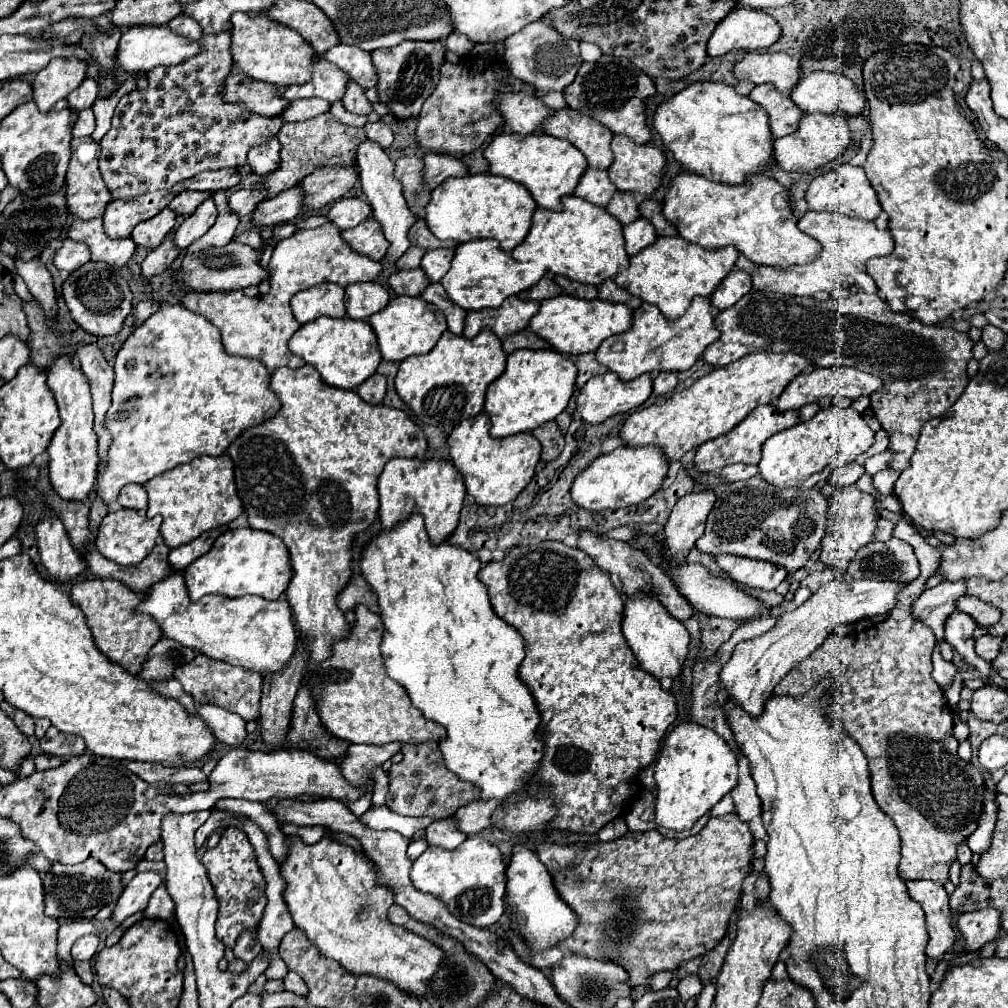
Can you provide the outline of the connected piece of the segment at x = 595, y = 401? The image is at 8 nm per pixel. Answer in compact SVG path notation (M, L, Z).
M604 373L598 377L592 377L578 393L576 397L576 411L580 413L580 417L590 423L590 425L598 425L602 421L606 421L612 415L618 413L626 413L630 409L640 407L652 393L652 377L650 375L642 375L636 377L634 381L620 381L614 373Z

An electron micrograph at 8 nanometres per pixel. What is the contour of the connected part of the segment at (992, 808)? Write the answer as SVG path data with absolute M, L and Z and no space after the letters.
M992 791L984 793L984 815L980 819L978 829L968 837L968 847L972 849L972 853L982 855L990 849L990 837L996 825L996 803L994 803L994 795Z

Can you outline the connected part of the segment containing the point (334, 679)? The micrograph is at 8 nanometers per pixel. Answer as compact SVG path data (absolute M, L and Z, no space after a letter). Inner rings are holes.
M358 605L354 613L358 621L352 625L352 635L346 641L334 643L334 657L320 663L310 681L318 701L318 715L326 729L338 739L366 745L386 745L392 741L420 745L426 741L440 741L446 733L442 725L424 719L410 703L406 689L394 683L384 669L380 653L384 633L382 619L364 605Z

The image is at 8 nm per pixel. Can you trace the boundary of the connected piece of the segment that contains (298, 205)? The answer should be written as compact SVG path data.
M292 187L284 193L278 193L276 197L270 197L266 201L262 201L252 217L250 223L254 227L272 227L272 225L282 225L292 221L300 211L302 211L302 193L298 191L298 187Z

